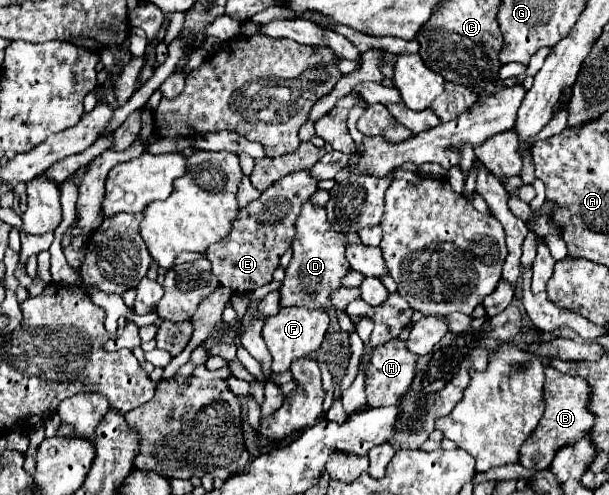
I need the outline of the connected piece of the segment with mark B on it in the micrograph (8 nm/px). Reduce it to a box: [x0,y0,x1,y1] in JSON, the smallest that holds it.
[521,367,593,469]

